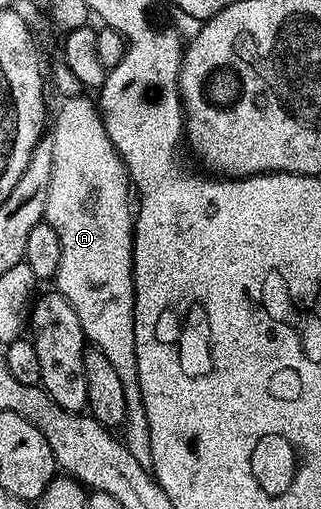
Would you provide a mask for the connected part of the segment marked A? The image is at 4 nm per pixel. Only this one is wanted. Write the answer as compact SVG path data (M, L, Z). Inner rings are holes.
M86 95L68 97L61 103L63 105L59 107L58 114L55 117L53 114L52 117L52 129L54 125L54 134L52 134L52 183L48 187L48 207L46 208L46 216L44 218L52 227L52 231L56 231L56 236L60 239L60 267L56 271L53 284L56 286L57 292L62 293L64 299L68 299L68 303L72 303L72 307L76 311L76 319L80 319L80 327L84 331L87 342L93 348L99 349L112 362L112 367L116 367L116 376L120 379L120 384L124 386L124 399L126 400L126 424L121 430L120 440L126 445L129 454L133 454L133 458L142 467L150 471L152 470L152 435L148 427L146 408L142 402L140 379L138 378L138 368L136 367L136 335L134 334L134 218L136 213L132 205L130 209L132 186L126 171L126 164L122 161L122 156L116 151L112 139L108 139L108 131L104 127L102 115L98 111L97 104L91 98L89 101Z

